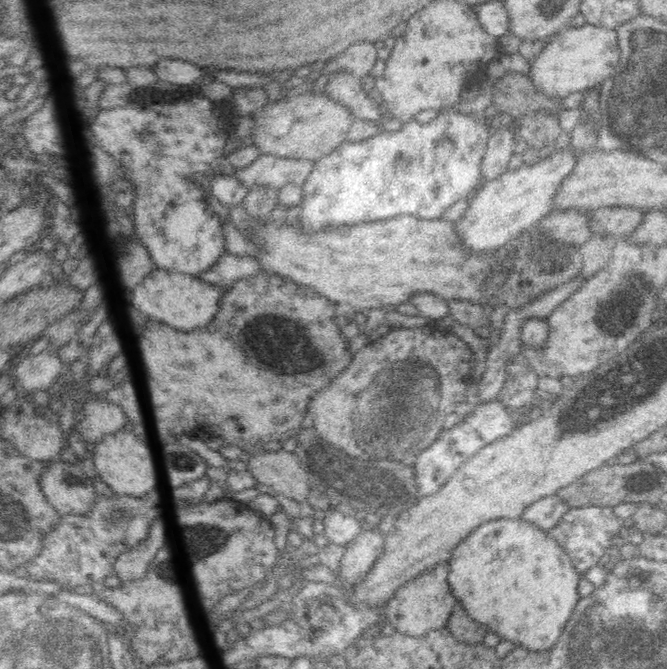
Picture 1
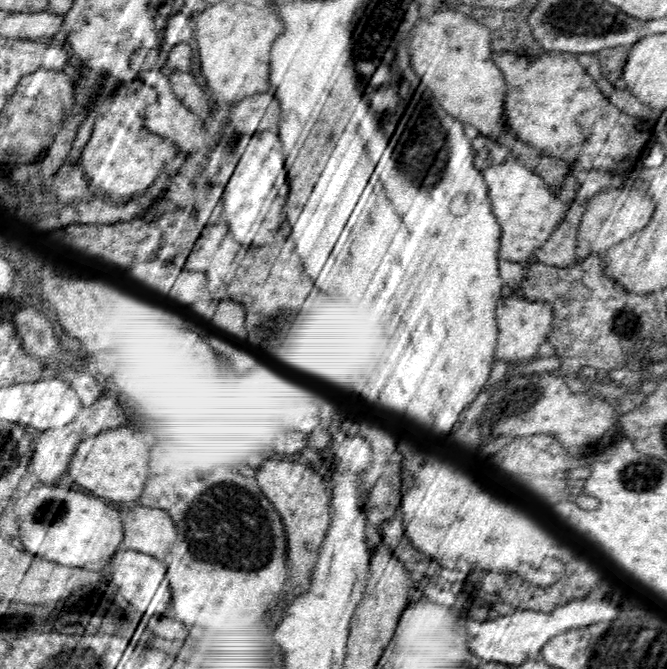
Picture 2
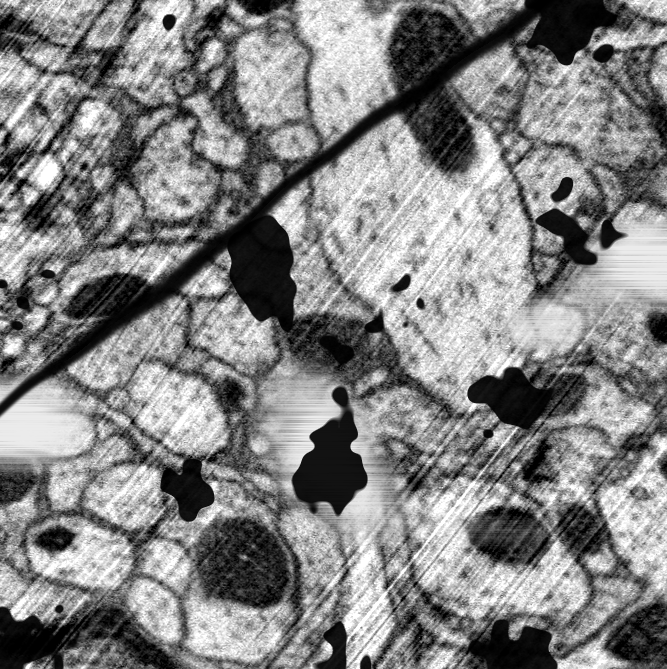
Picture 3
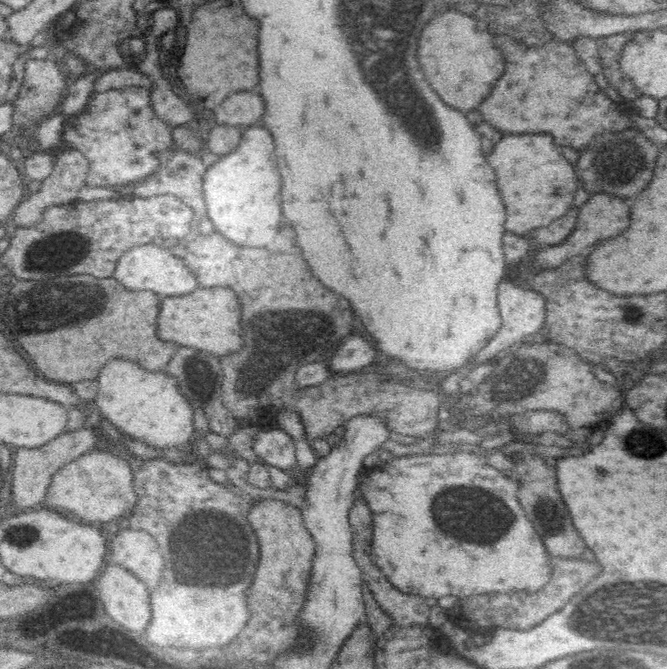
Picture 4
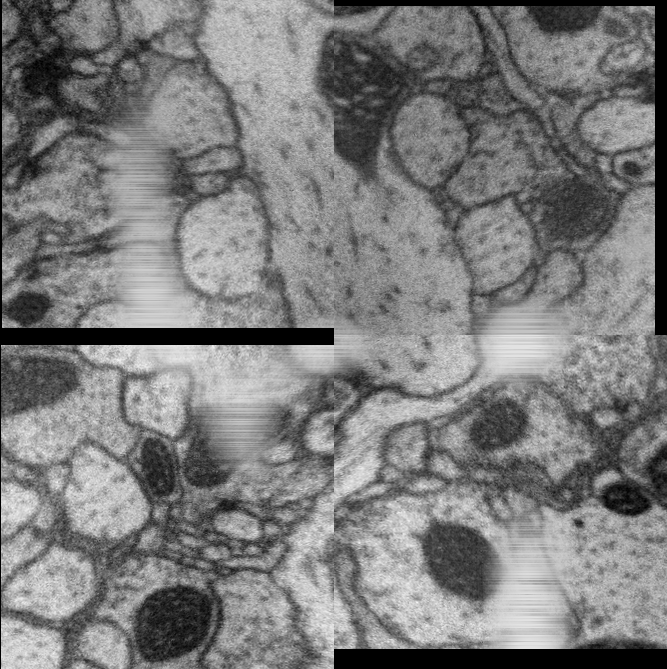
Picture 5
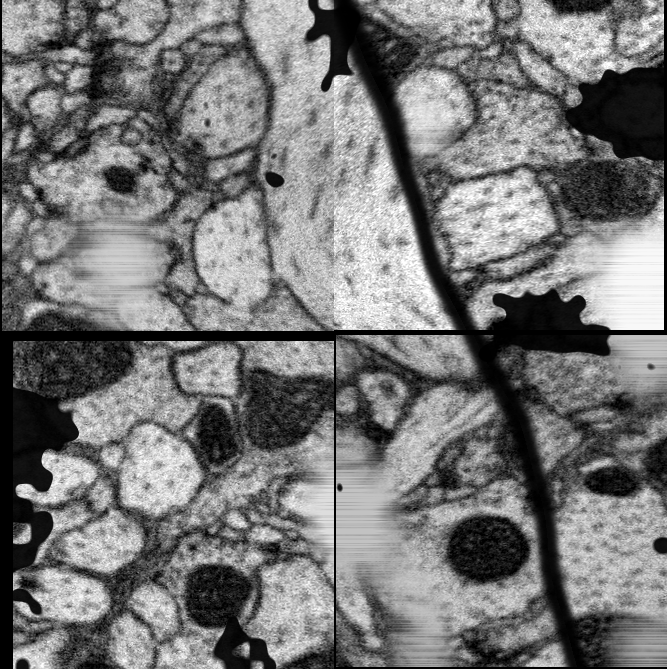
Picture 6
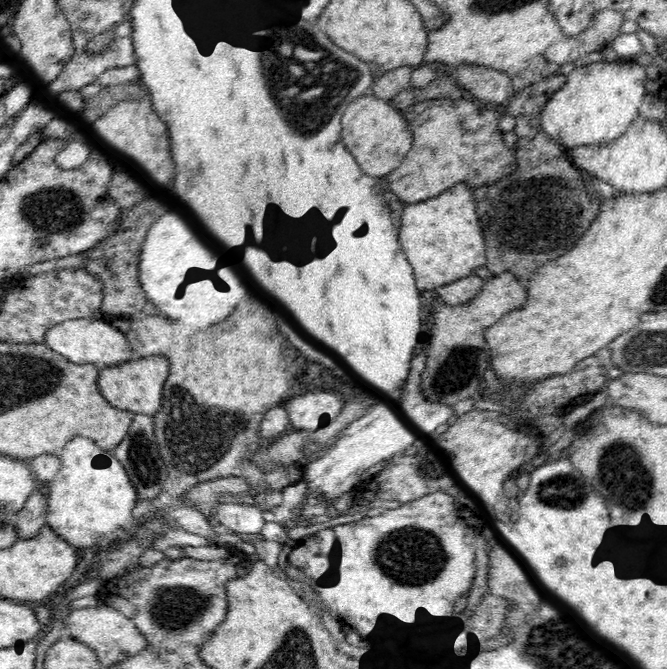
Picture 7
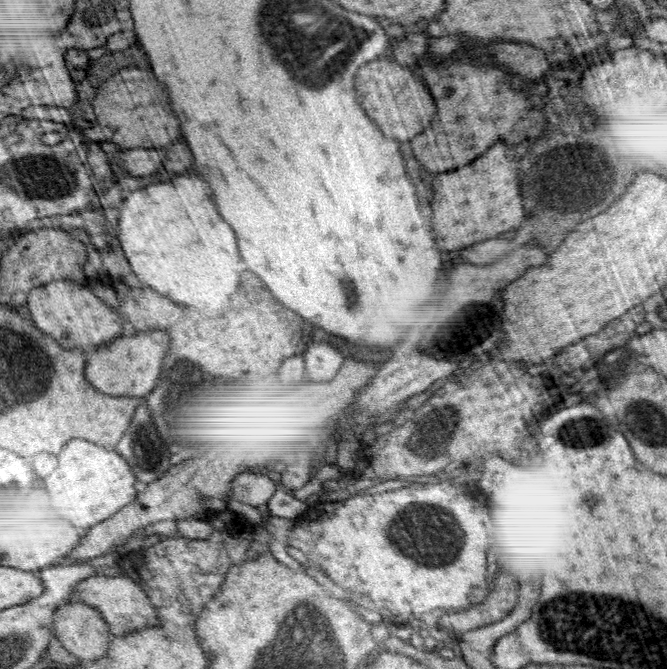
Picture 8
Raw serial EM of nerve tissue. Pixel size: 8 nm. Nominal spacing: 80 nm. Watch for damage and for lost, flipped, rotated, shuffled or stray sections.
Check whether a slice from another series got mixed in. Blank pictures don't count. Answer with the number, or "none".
1

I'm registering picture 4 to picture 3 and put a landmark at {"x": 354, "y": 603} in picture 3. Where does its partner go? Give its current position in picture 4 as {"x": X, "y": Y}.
{"x": 320, "y": 582}

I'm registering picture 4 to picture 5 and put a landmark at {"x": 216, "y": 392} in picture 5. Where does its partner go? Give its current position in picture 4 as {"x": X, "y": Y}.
{"x": 256, "y": 304}

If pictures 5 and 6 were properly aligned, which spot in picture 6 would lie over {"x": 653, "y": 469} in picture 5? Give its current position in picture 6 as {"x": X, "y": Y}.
{"x": 648, "y": 456}

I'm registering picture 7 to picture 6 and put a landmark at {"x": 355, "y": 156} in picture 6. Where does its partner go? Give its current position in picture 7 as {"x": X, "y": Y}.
{"x": 278, "y": 195}

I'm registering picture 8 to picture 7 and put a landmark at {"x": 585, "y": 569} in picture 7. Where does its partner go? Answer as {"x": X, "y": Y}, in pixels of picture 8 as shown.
{"x": 616, "y": 501}

